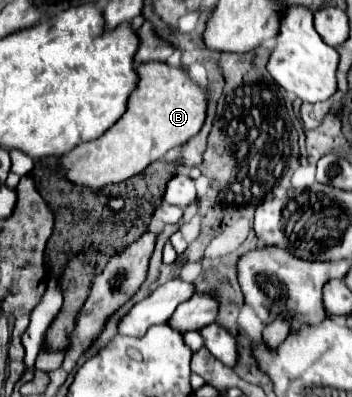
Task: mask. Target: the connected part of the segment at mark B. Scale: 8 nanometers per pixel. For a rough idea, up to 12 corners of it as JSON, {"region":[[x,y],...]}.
{"region":[[147,62],[125,114],[59,160],[93,190],[143,172],[201,130],[207,90]]}

